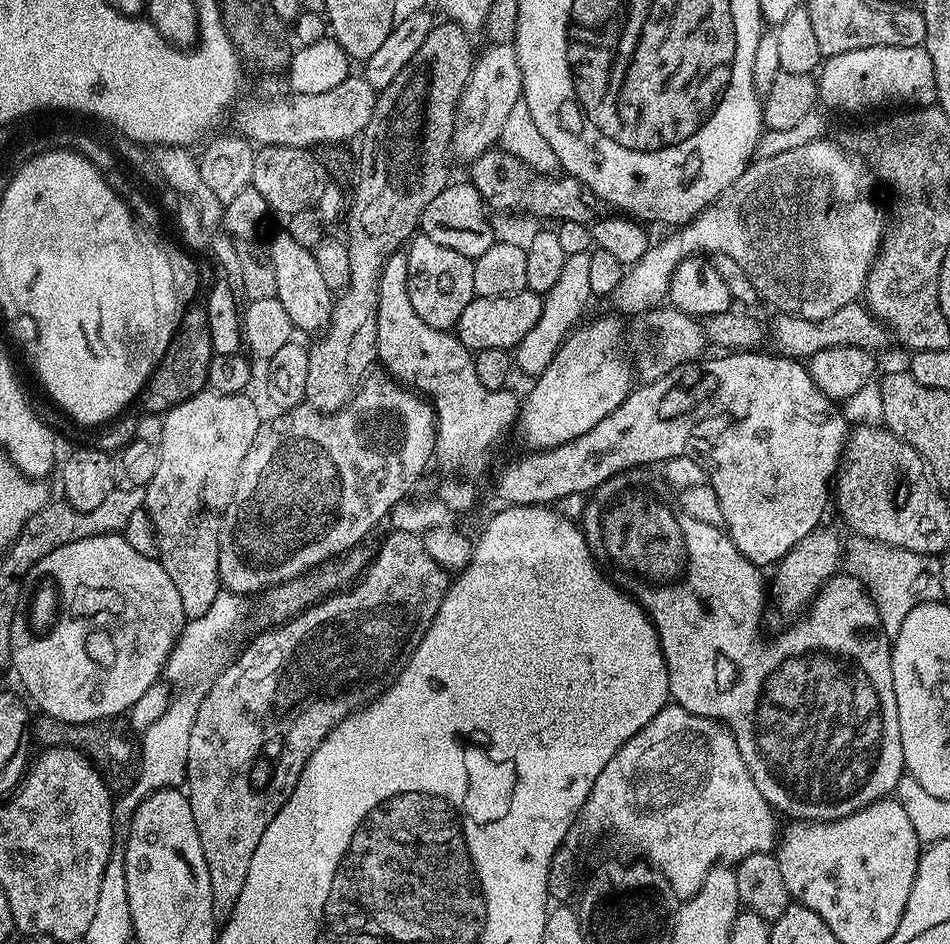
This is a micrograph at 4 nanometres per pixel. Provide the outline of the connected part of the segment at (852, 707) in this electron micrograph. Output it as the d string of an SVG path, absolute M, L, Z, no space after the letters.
M648 466L628 468L625 472L611 476L606 482L599 484L587 497L582 531L596 563L607 573L612 583L627 592L652 619L668 667L668 691L671 699L681 708L690 710L690 714L708 716L717 722L723 721L736 740L738 750L742 754L742 762L746 762L746 770L750 770L750 778L754 778L754 786L758 786L758 794L762 794L762 798L766 798L766 802L777 813L785 812L786 815L792 816L788 818L793 821L841 820L844 816L862 810L867 804L873 804L875 800L891 797L896 791L900 777L906 772L902 754L902 734L898 726L898 698L894 698L892 645L890 637L883 630L875 603L867 588L851 574L831 576L816 593L815 600L803 617L805 620L793 628L786 629L785 632L778 633L764 648L763 642L760 641L760 619L764 616L764 600L766 604L766 576L760 573L763 571L741 554L723 527L699 521L680 506L672 508L672 496L668 493L667 482L652 472L655 471Z

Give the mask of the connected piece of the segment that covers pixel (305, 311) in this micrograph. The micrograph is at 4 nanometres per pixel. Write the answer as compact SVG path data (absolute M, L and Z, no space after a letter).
M286 230L272 240L272 245L266 248L266 255L274 266L274 278L278 278L276 298L279 299L290 314L293 329L304 332L316 332L328 327L332 319L334 293L326 286L322 273L318 270L318 262L314 262L311 248L303 248L294 242L294 238Z

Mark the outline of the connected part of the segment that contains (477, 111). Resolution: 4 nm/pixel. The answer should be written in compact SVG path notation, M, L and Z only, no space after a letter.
M492 44L481 56L479 53L472 66L472 78L456 107L456 134L452 137L455 155L471 162L493 147L500 139L502 126L506 126L510 109L523 94L522 70L512 44Z

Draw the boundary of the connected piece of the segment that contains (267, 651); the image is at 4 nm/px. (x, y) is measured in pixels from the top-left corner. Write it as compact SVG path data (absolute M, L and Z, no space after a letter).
M389 531L389 536L380 544L376 557L371 557L370 563L365 567L358 582L343 590L337 590L322 600L311 604L303 612L277 623L276 628L264 632L240 657L236 664L229 663L217 675L208 688L208 693L202 698L202 706L198 706L198 714L194 718L194 727L190 730L190 751L186 753L186 795L190 802L190 810L194 810L194 826L198 826L198 839L202 842L202 854L206 854L206 866L210 870L210 894L214 894L214 914L217 921L228 919L232 907L238 902L238 894L242 894L242 886L246 886L246 874L250 870L250 858L254 858L254 850L258 850L258 842L262 842L262 834L266 834L266 826L274 822L278 810L282 810L284 803L290 798L310 754L330 734L330 730L338 722L342 722L351 712L357 711L361 706L380 695L388 687L390 681L404 669L404 663L414 654L418 642L426 634L426 630L434 622L438 614L438 606L444 597L450 583L449 573L445 572L430 554L426 554L421 537L414 532Z

